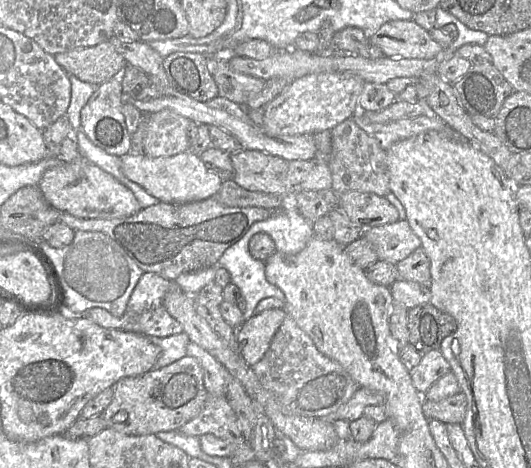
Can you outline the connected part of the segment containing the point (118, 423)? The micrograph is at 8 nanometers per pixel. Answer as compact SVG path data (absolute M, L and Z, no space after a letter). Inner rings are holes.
M188 355L158 370L122 378L111 388L112 401L100 416L107 428L134 436L178 430L201 412L208 395L200 363Z

